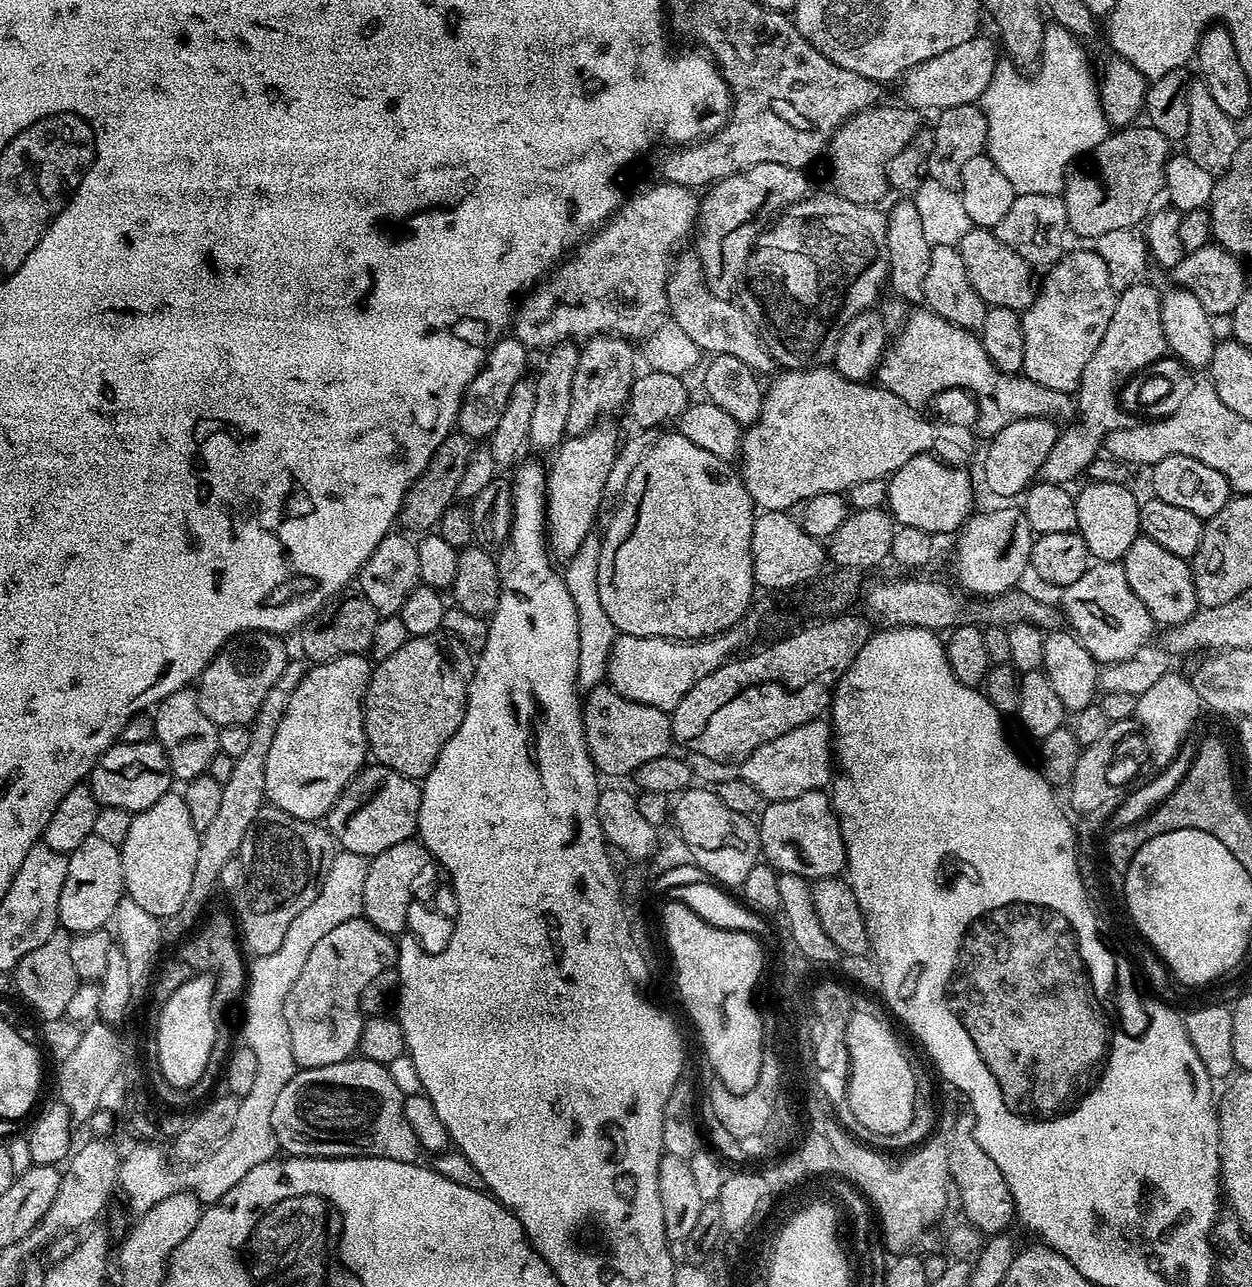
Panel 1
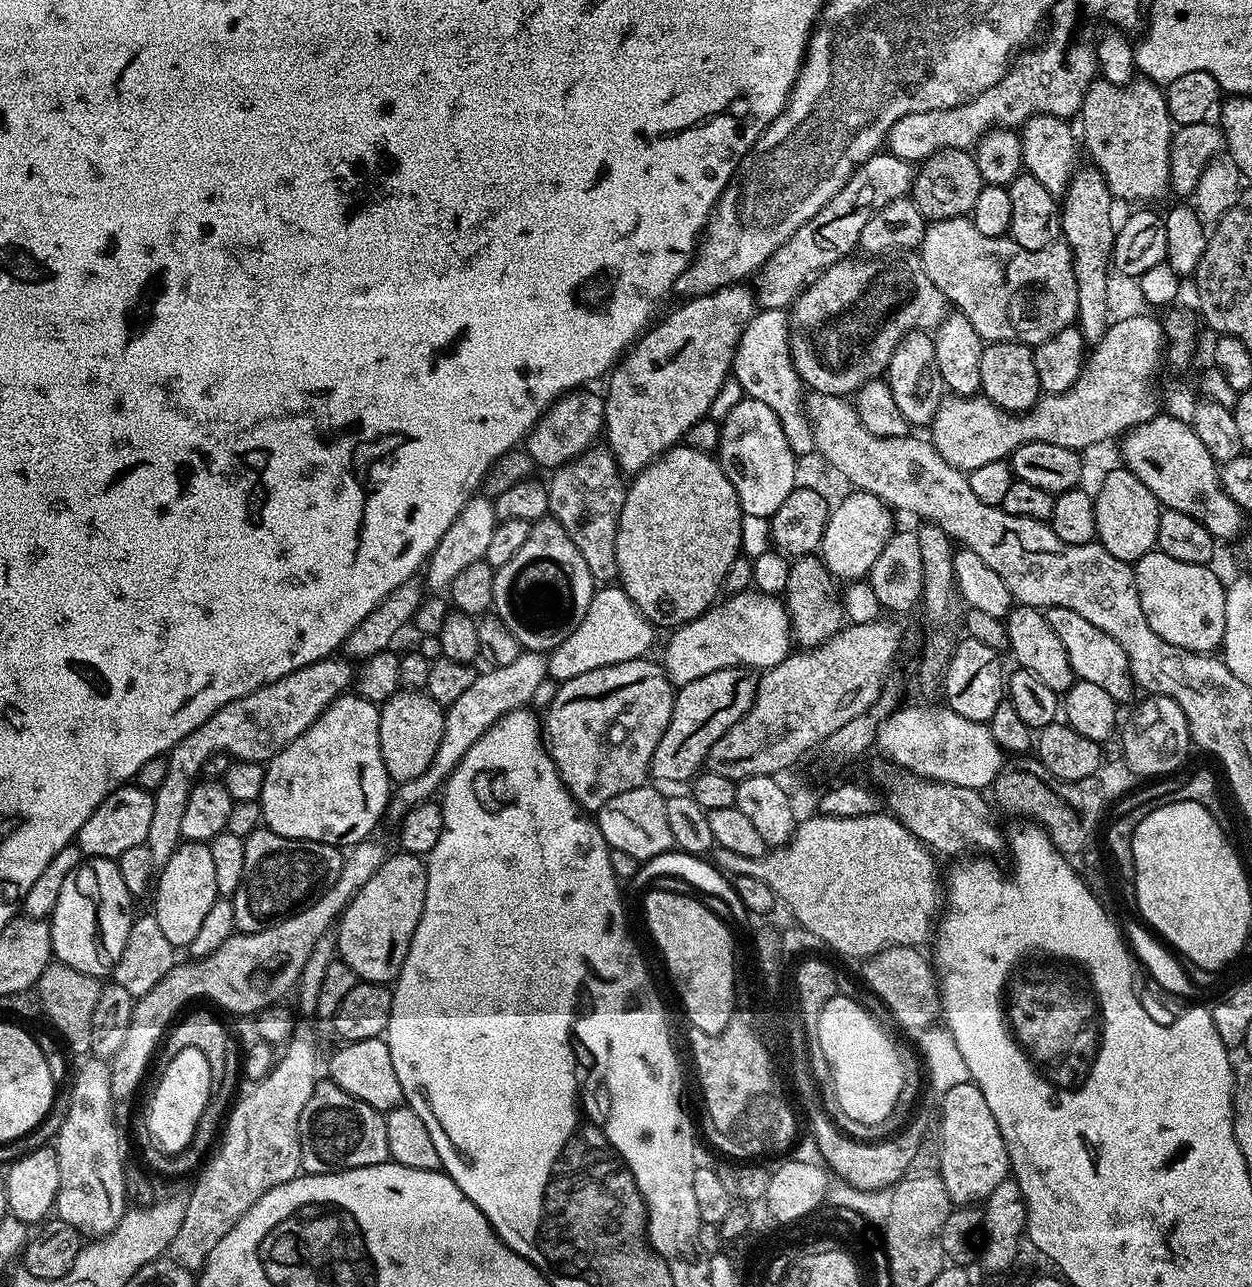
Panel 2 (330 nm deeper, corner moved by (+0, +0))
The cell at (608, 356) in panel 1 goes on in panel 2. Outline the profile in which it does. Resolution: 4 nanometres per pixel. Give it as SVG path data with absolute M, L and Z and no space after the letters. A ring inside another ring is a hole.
M596 451L551 473L552 481L547 481L546 484L548 510L551 519L564 527L574 546L578 546L582 558L586 558L586 566L590 566L593 581L612 582L618 576L616 539L626 495L626 476L621 472L611 451Z

